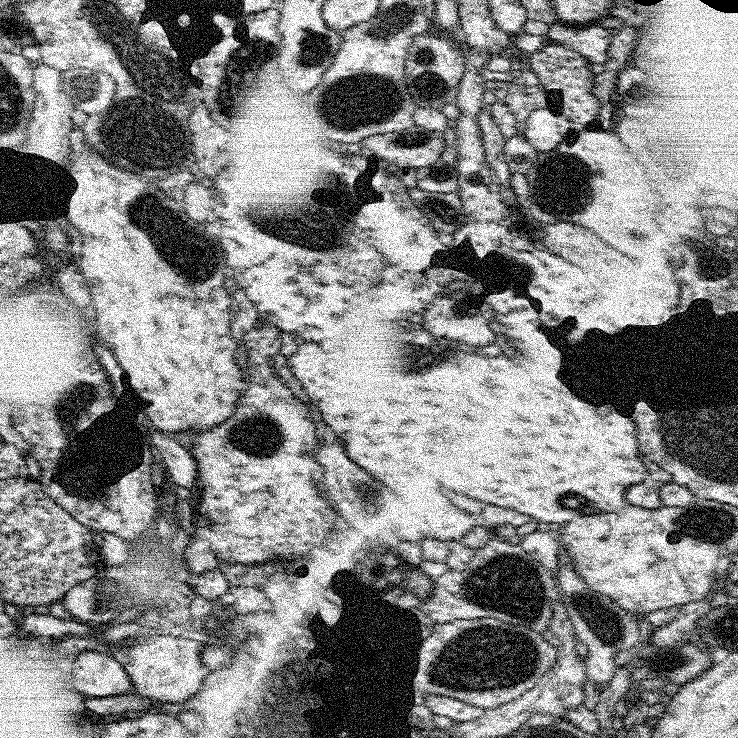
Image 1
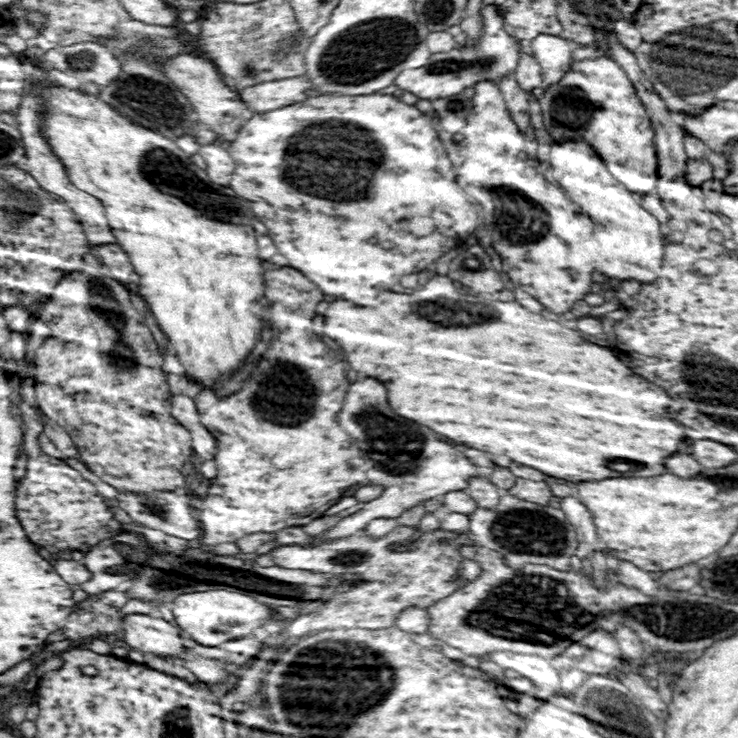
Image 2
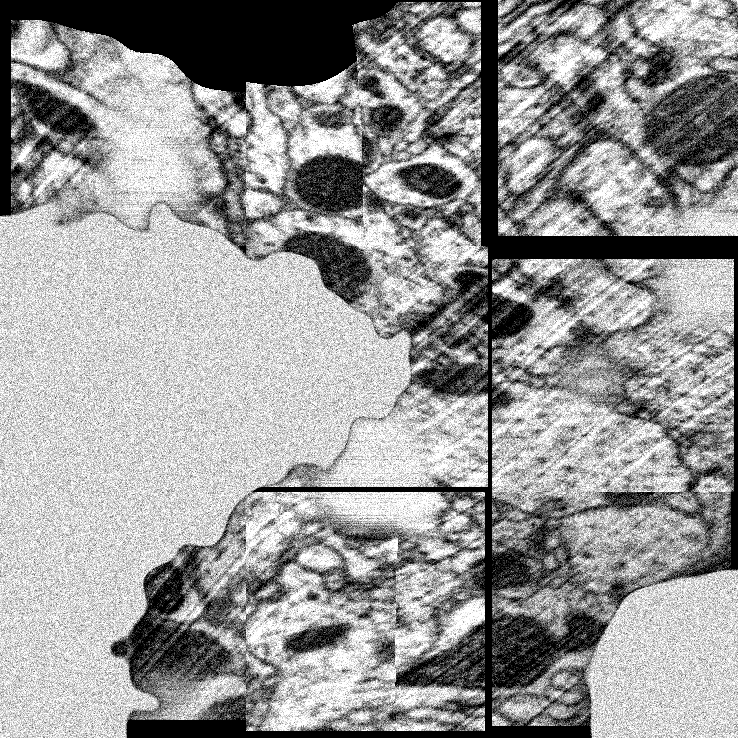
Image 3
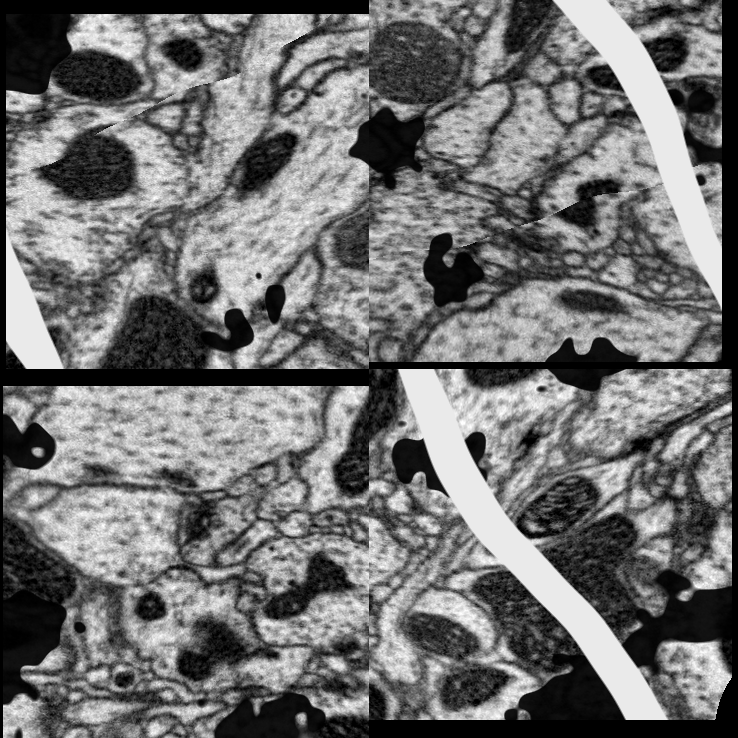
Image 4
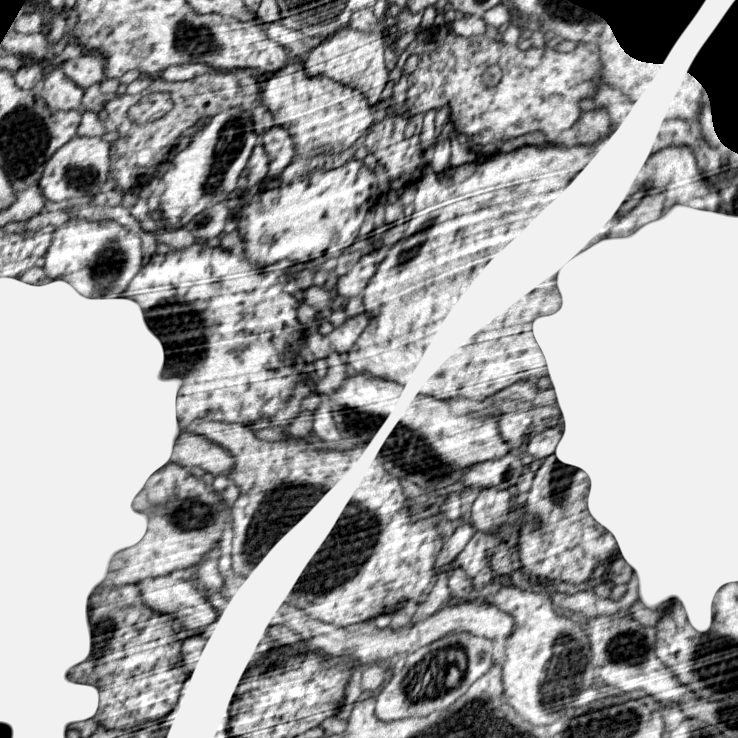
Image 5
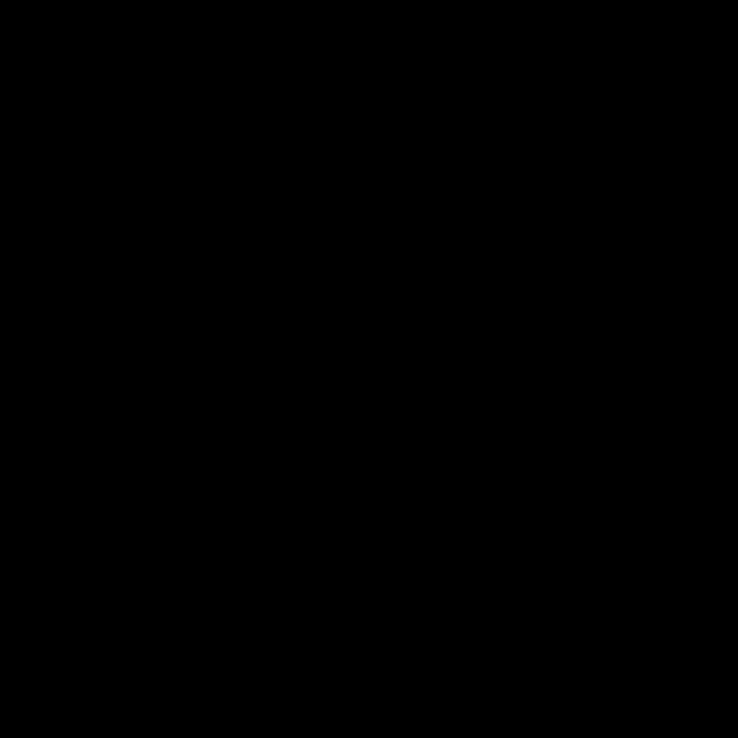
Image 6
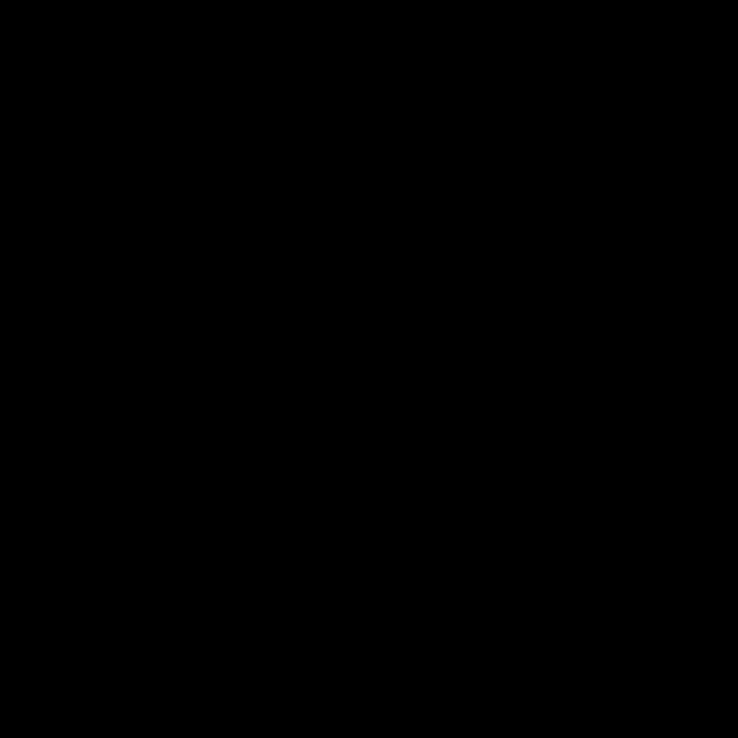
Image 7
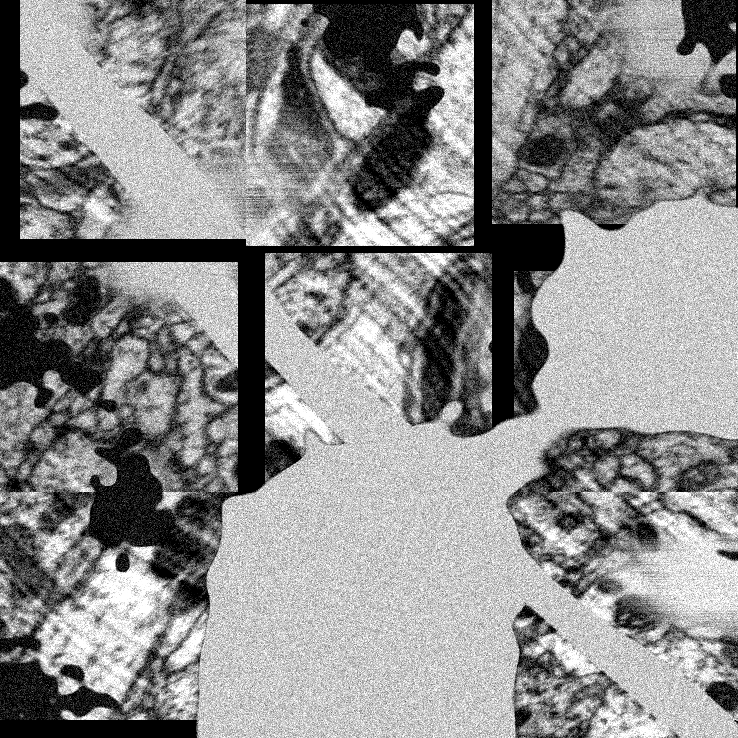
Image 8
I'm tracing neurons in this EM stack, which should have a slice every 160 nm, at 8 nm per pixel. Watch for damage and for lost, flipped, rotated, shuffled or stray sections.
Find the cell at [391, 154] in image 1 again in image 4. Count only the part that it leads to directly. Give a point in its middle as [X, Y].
[665, 47]

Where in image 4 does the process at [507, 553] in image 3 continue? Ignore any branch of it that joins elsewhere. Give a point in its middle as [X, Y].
[238, 551]

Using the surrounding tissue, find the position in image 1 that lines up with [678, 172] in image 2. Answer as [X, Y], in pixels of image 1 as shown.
[692, 220]

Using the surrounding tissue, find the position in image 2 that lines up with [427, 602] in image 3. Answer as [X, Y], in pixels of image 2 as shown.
[455, 551]

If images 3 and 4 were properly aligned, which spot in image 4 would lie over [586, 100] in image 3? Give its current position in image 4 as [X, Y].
[520, 30]

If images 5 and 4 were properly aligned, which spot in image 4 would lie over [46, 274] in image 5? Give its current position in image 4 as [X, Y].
[145, 37]

